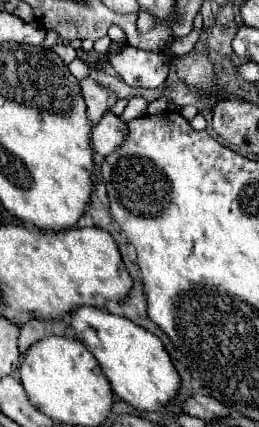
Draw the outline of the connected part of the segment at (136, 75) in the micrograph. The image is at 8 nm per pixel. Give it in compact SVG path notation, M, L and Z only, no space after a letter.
M126 47L122 53L112 53L110 63L124 83L144 89L160 87L170 71L170 59L166 53L138 51L134 47Z

